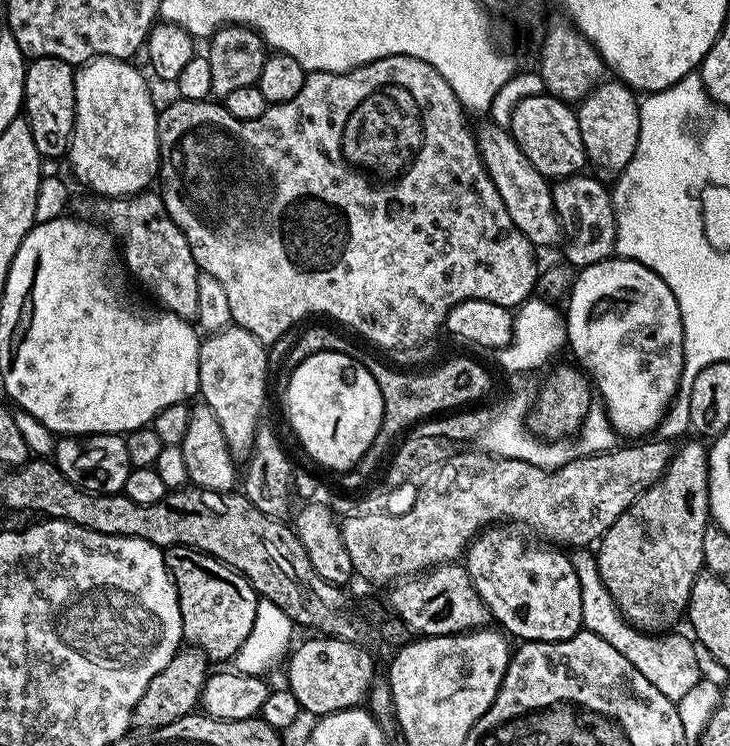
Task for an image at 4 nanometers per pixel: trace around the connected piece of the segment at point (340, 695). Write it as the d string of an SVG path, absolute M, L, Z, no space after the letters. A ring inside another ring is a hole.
M316 634L313 640L304 640L291 649L287 657L288 681L286 687L294 694L301 709L312 718L328 716L338 710L363 705L368 691L377 679L376 664L368 648L348 641L337 640L332 635Z

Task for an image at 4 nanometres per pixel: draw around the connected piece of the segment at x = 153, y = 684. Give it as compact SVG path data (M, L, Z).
M181 647L170 662L166 662L163 670L158 670L154 678L150 678L150 686L146 686L142 698L138 698L138 706L132 711L132 728L147 730L170 726L178 718L186 718L197 711L200 695L204 692L204 683L210 675L210 661L198 648Z

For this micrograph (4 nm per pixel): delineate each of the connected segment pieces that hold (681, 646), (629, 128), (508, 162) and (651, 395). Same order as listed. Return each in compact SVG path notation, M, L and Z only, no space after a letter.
M588 546L572 548L568 557L582 590L583 629L598 634L600 638L609 642L618 654L629 659L634 668L641 671L662 694L665 694L666 698L678 703L691 688L696 686L704 674L698 656L700 652L695 641L687 633L684 635L676 632L670 633L664 640L656 640L650 637L653 635L636 628L624 619L609 591L606 590L597 568L596 552Z
M605 79L596 85L592 93L579 101L576 117L582 130L582 146L588 155L588 164L596 167L595 175L600 178L619 176L630 158L634 158L634 150L638 146L640 105L637 93L619 79Z
M484 124L480 129L475 129L474 135L482 162L498 194L502 194L502 202L506 202L506 211L510 213L510 218L514 218L514 226L518 226L518 230L522 230L522 234L526 234L526 238L534 246L559 245L562 229L552 201L549 181L538 170L534 170L530 158L526 158L526 154L522 154L522 150L516 145L511 131L504 129L503 132L496 124Z
M609 258L575 274L566 296L567 347L600 391L613 430L628 436L624 438L647 437L651 428L659 429L684 369L684 323L678 302L670 286L637 260Z

